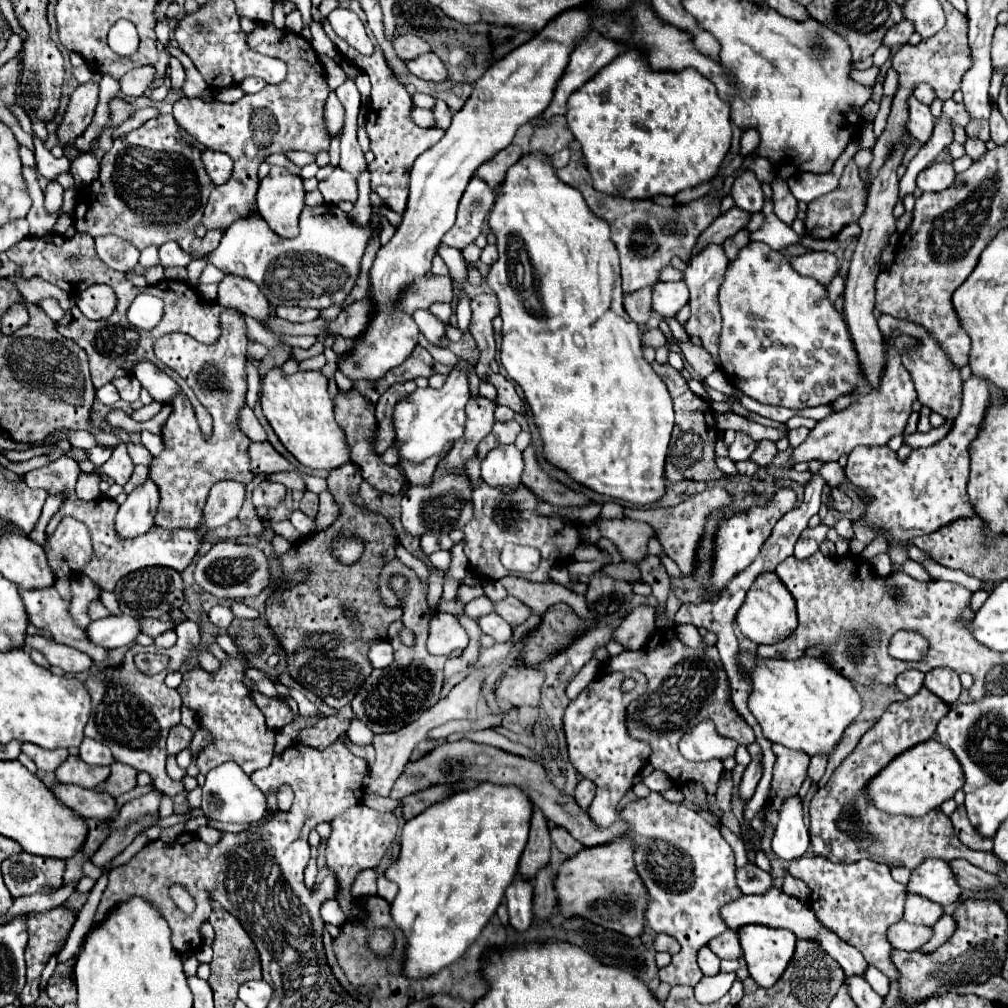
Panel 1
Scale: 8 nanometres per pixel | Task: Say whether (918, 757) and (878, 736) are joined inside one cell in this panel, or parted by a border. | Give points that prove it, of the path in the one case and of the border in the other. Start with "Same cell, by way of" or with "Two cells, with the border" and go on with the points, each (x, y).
Two cells, with the border (936, 738), (918, 743), (918, 745), (914, 745), (914, 748), (906, 749), (891, 763), (888, 763), (877, 775), (874, 775), (873, 778)

